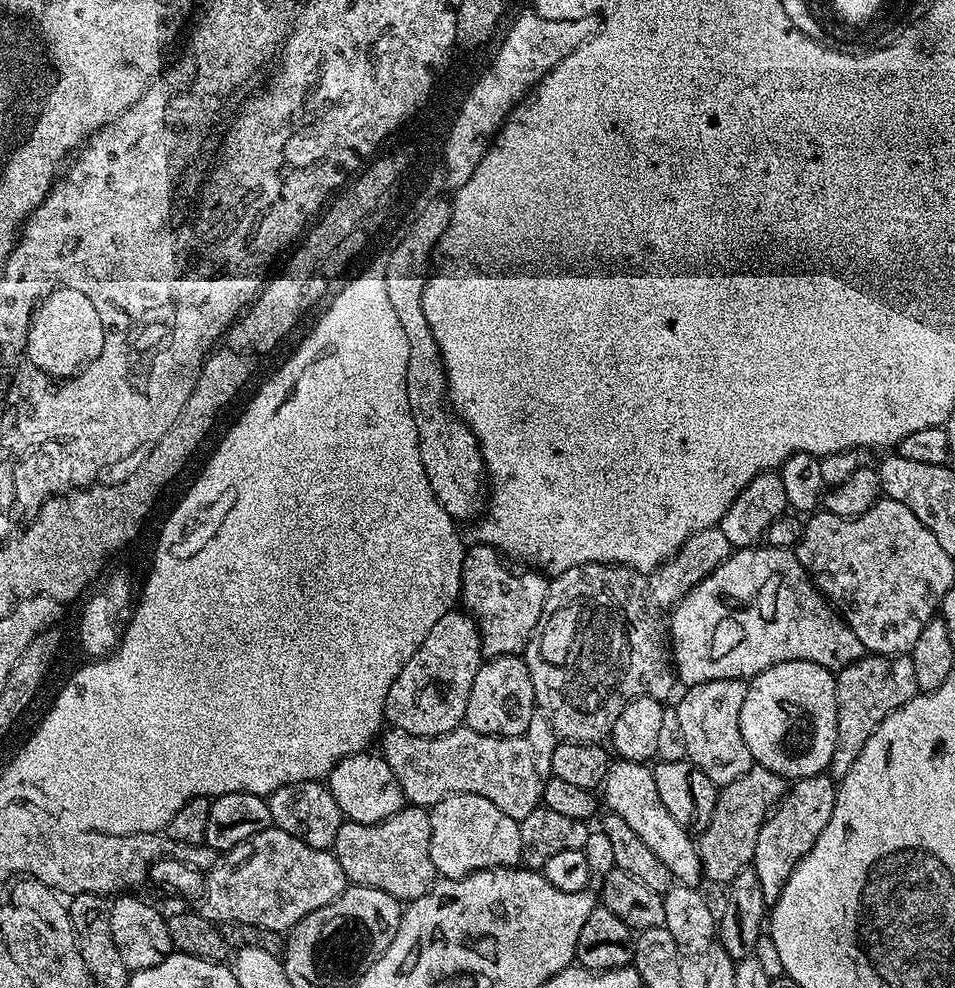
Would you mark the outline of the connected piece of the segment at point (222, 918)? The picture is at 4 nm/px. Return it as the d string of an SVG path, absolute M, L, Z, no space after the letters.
M270 827L252 837L252 853L237 868L217 866L207 873L203 911L217 922L242 922L284 934L314 910L340 897L350 881L331 851L306 846L294 834Z

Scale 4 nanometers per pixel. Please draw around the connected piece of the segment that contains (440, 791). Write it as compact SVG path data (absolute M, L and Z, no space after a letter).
M467 726L445 736L411 736L394 727L387 731L383 733L384 761L399 778L405 801L413 805L431 806L453 792L465 792L490 798L498 810L519 821L541 807L542 779L534 768L534 751L524 736L487 736Z

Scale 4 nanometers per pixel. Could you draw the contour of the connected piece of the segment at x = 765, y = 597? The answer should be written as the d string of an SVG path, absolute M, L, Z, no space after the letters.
M753 546L733 551L731 558L723 560L701 584L696 584L673 612L670 636L674 641L674 668L684 686L706 680L751 678L778 660L805 660L839 670L866 652L854 630L825 599L788 546Z

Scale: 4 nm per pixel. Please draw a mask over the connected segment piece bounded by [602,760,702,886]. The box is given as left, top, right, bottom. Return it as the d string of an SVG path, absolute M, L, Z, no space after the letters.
M620 760L611 765L607 780L602 785L602 796L615 815L622 818L622 822L626 822L626 826L630 826L630 830L634 830L634 834L638 834L638 838L642 838L642 842L646 842L646 846L650 846L650 850L654 850L654 854L658 854L658 858L662 858L662 862L666 866L666 870L670 870L673 881L679 882L684 886L696 886L702 880L702 863L700 860L700 850L697 841L693 839L687 828L674 819L666 810L666 806L662 804L656 789L656 783L652 777L652 768L645 766L640 762L630 760Z

